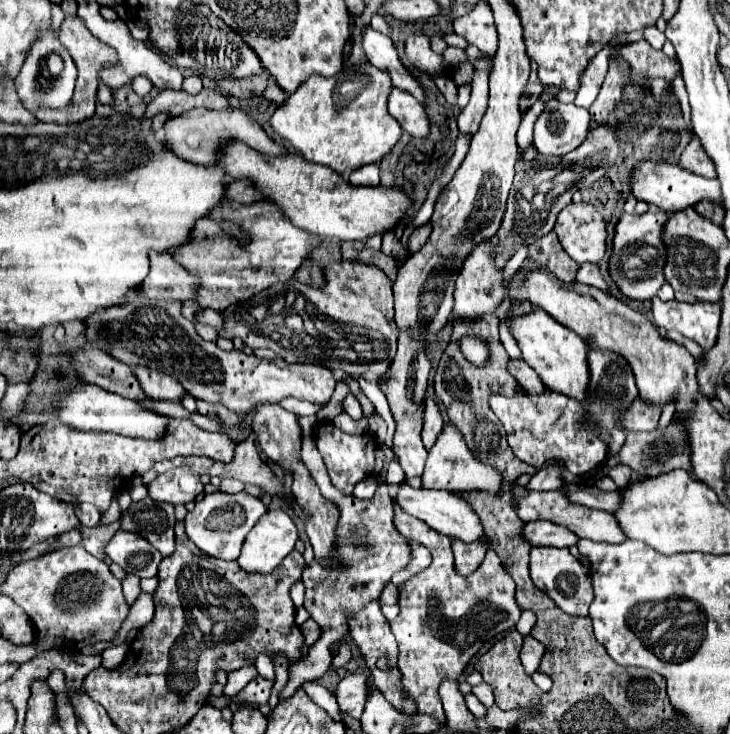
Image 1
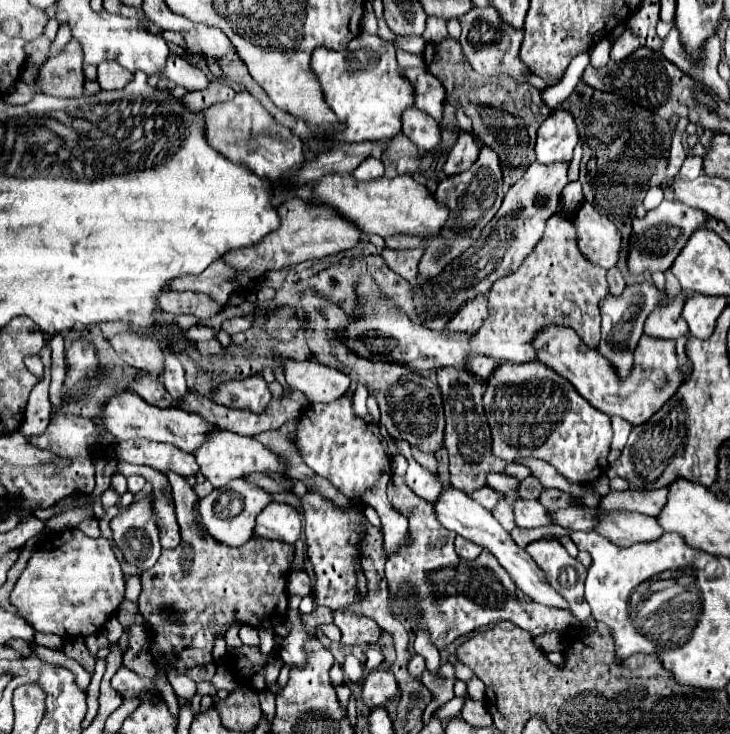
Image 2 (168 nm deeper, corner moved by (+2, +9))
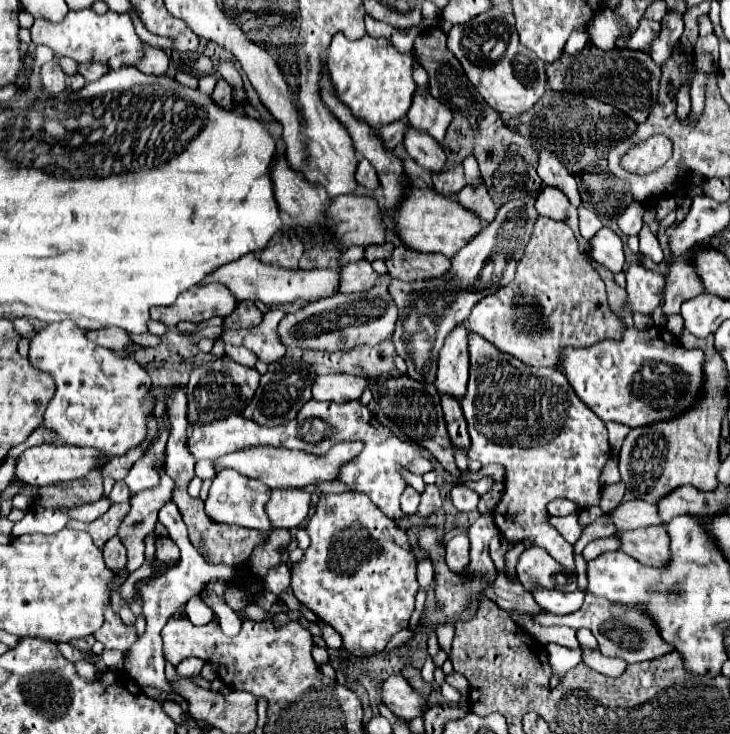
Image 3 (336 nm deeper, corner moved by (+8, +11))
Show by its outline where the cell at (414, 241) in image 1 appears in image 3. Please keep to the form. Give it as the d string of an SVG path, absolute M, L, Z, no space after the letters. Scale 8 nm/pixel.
M383 242L383 244L371 244L371 246L367 246L367 248L365 248L365 258L367 258L367 260L371 260L371 262L373 262L375 258L387 260L387 258L391 258L393 250L395 250L395 244L393 244L393 242Z

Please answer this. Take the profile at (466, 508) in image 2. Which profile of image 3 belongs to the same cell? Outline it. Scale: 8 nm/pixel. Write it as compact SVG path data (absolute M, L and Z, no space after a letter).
M543 586L533 588L531 594L533 594L535 602L543 610L547 610L551 614L569 614L569 612L575 612L577 608L581 608L583 596L585 596L581 590L567 594L567 592L559 592L559 590L547 590Z

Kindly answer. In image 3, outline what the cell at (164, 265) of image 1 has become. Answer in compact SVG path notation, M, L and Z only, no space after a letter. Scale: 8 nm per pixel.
M245 254L245 256L241 256L239 260L233 260L233 262L227 262L227 264L223 264L221 268L217 268L215 272L211 272L209 276L205 276L205 282L201 282L201 284L207 284L207 282L221 282L233 296L237 296L237 300L261 300L263 304L287 304L287 302L293 302L293 300L319 300L319 298L327 298L327 296L331 296L335 290L337 290L337 284L339 284L339 274L337 272L331 272L331 270L283 270L283 268L279 268L279 266L271 266L271 264L263 264L263 262L259 262L259 258L255 256L255 254Z

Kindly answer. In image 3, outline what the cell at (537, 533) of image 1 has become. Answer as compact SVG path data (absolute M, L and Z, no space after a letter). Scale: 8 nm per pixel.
M627 500L607 512L617 530L633 530L651 524L663 524L657 516L657 508L645 500Z

